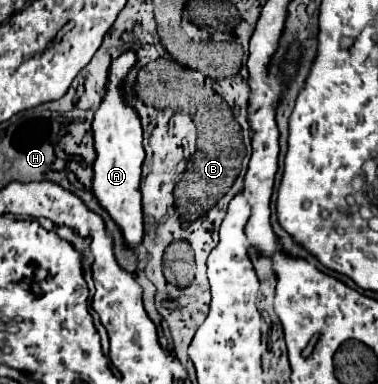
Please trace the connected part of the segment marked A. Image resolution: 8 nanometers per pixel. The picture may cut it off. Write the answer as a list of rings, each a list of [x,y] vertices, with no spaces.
[[[133,51],[123,53],[111,65],[109,85],[101,107],[95,111],[95,119],[91,123],[93,129],[93,145],[95,145],[95,161],[93,161],[93,195],[97,197],[99,205],[111,215],[117,223],[127,249],[137,251],[143,241],[143,209],[141,209],[141,191],[139,191],[139,177],[141,177],[141,163],[145,159],[145,151],[141,145],[141,123],[139,115],[133,107],[123,101],[123,79],[127,71],[135,65],[137,55]]]

